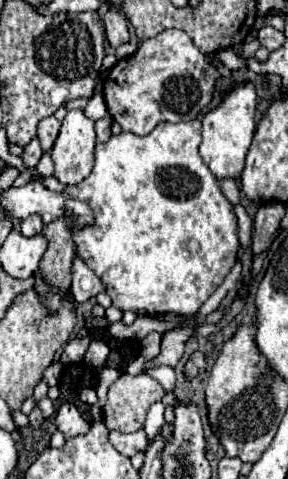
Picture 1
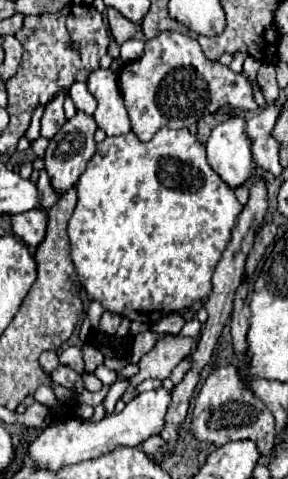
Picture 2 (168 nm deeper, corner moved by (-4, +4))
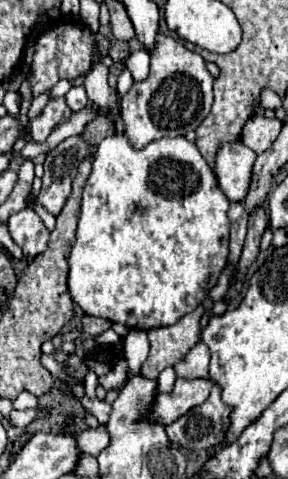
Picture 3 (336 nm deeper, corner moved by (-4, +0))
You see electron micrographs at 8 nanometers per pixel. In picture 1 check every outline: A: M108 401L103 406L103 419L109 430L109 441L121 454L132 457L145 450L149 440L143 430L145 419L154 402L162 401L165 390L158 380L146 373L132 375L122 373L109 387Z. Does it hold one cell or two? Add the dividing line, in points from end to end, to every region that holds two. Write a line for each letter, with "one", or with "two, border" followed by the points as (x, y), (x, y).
A: two, border (142, 429), (139, 428), (128, 433), (118, 429), (109, 431)

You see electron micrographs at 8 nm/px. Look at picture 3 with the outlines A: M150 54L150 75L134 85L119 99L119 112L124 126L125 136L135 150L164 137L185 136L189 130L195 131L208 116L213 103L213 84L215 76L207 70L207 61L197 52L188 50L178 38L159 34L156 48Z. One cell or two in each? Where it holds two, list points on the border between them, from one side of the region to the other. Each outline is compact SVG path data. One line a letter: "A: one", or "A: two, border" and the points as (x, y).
A: one

